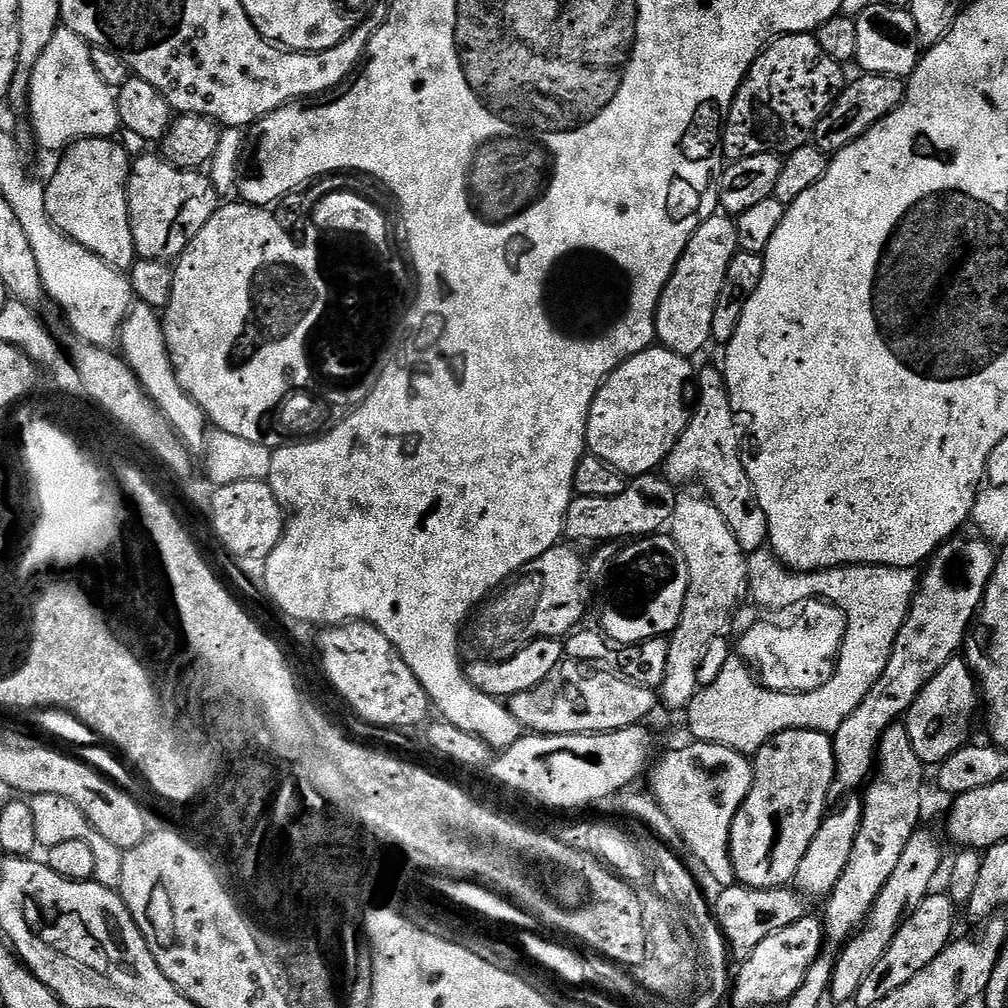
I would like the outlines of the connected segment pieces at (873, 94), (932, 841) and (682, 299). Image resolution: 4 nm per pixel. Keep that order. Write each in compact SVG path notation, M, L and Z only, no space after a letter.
M886 74L857 75L857 80L845 83L840 97L832 103L832 108L820 119L814 133L814 142L821 150L829 154L841 152L850 142L862 138L870 126L886 118L904 100L905 81L899 76Z
M927 826L921 827L906 842L906 850L902 850L902 859L898 861L898 866L894 866L894 874L882 886L882 894L872 907L872 913L864 921L862 927L839 949L832 966L832 985L830 996L833 1001L851 1001L858 994L858 986L874 970L877 964L890 950L890 942L894 942L894 934L904 925L904 919L911 914L917 906L933 891L932 883L936 880L936 875L940 872L940 863L944 860L944 852L940 849L940 840L931 832Z
M717 214L706 218L706 222L702 222L702 226L698 226L698 230L694 230L694 234L690 238L682 258L678 258L678 262L662 290L662 298L658 302L656 338L663 347L668 348L674 354L689 358L696 358L704 347L709 347L714 326L714 306L718 306L718 293L722 290L722 282L726 278L730 258L734 258L734 254L738 251L740 251L740 243L736 222L727 214Z

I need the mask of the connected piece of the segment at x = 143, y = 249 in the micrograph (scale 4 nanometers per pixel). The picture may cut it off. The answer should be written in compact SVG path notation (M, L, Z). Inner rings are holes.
M160 154L135 157L132 160L132 173L128 175L128 213L137 257L142 260L175 261L186 250L186 246L190 246L194 234L198 234L198 230L210 222L221 203L222 197L216 193L211 178L203 171L175 168Z

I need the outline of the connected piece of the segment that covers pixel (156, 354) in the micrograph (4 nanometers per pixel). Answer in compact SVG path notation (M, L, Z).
M136 302L128 311L124 324L120 327L118 348L130 370L144 387L144 392L156 403L160 413L166 417L173 432L180 437L189 453L203 453L210 439L210 421L203 410L182 390L172 365L172 359L166 346L164 326L159 311Z

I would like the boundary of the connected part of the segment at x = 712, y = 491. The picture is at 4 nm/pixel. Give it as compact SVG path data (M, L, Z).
M719 367L699 369L698 384L700 380L700 397L690 412L690 419L686 430L678 438L674 450L670 450L667 460L662 465L662 472L667 479L671 480L673 485L684 486L687 480L700 480L699 487L703 489L709 500L726 518L734 538L738 538L738 546L742 546L745 554L756 552L759 548L768 544L768 523L766 514L762 514L762 506L758 506L758 498L752 489L750 478L746 474L744 465L745 453L740 452L740 432L736 429L737 413L732 410L732 399L728 393L728 387L724 381L723 371Z

